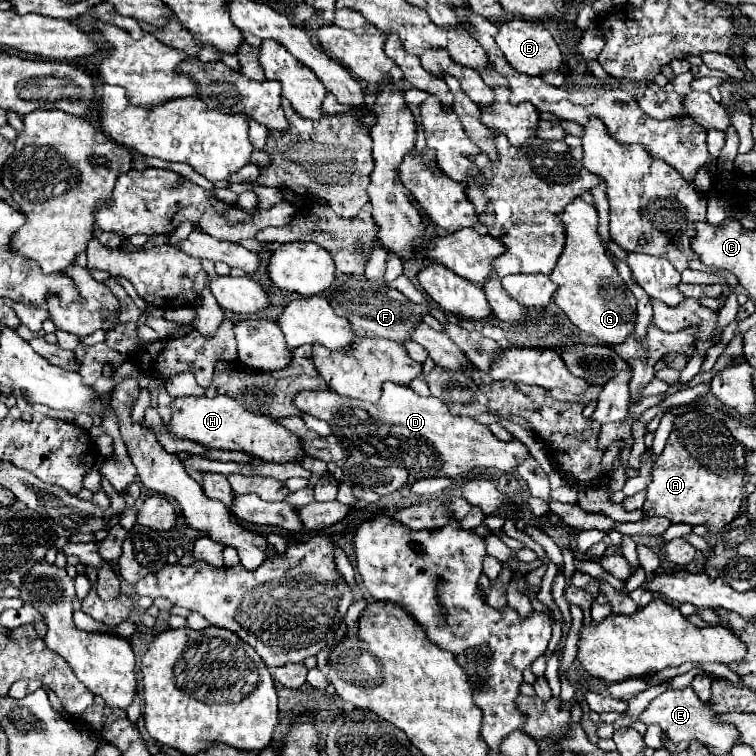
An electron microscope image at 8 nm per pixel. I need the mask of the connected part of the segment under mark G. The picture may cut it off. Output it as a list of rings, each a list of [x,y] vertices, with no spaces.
[[[576,198],[564,210],[564,224],[566,246],[550,274],[550,280],[558,286],[554,300],[570,322],[582,332],[596,336],[602,344],[622,344],[622,340],[634,332],[636,298],[604,252],[598,236],[598,212],[594,204],[586,204],[584,200]]]

